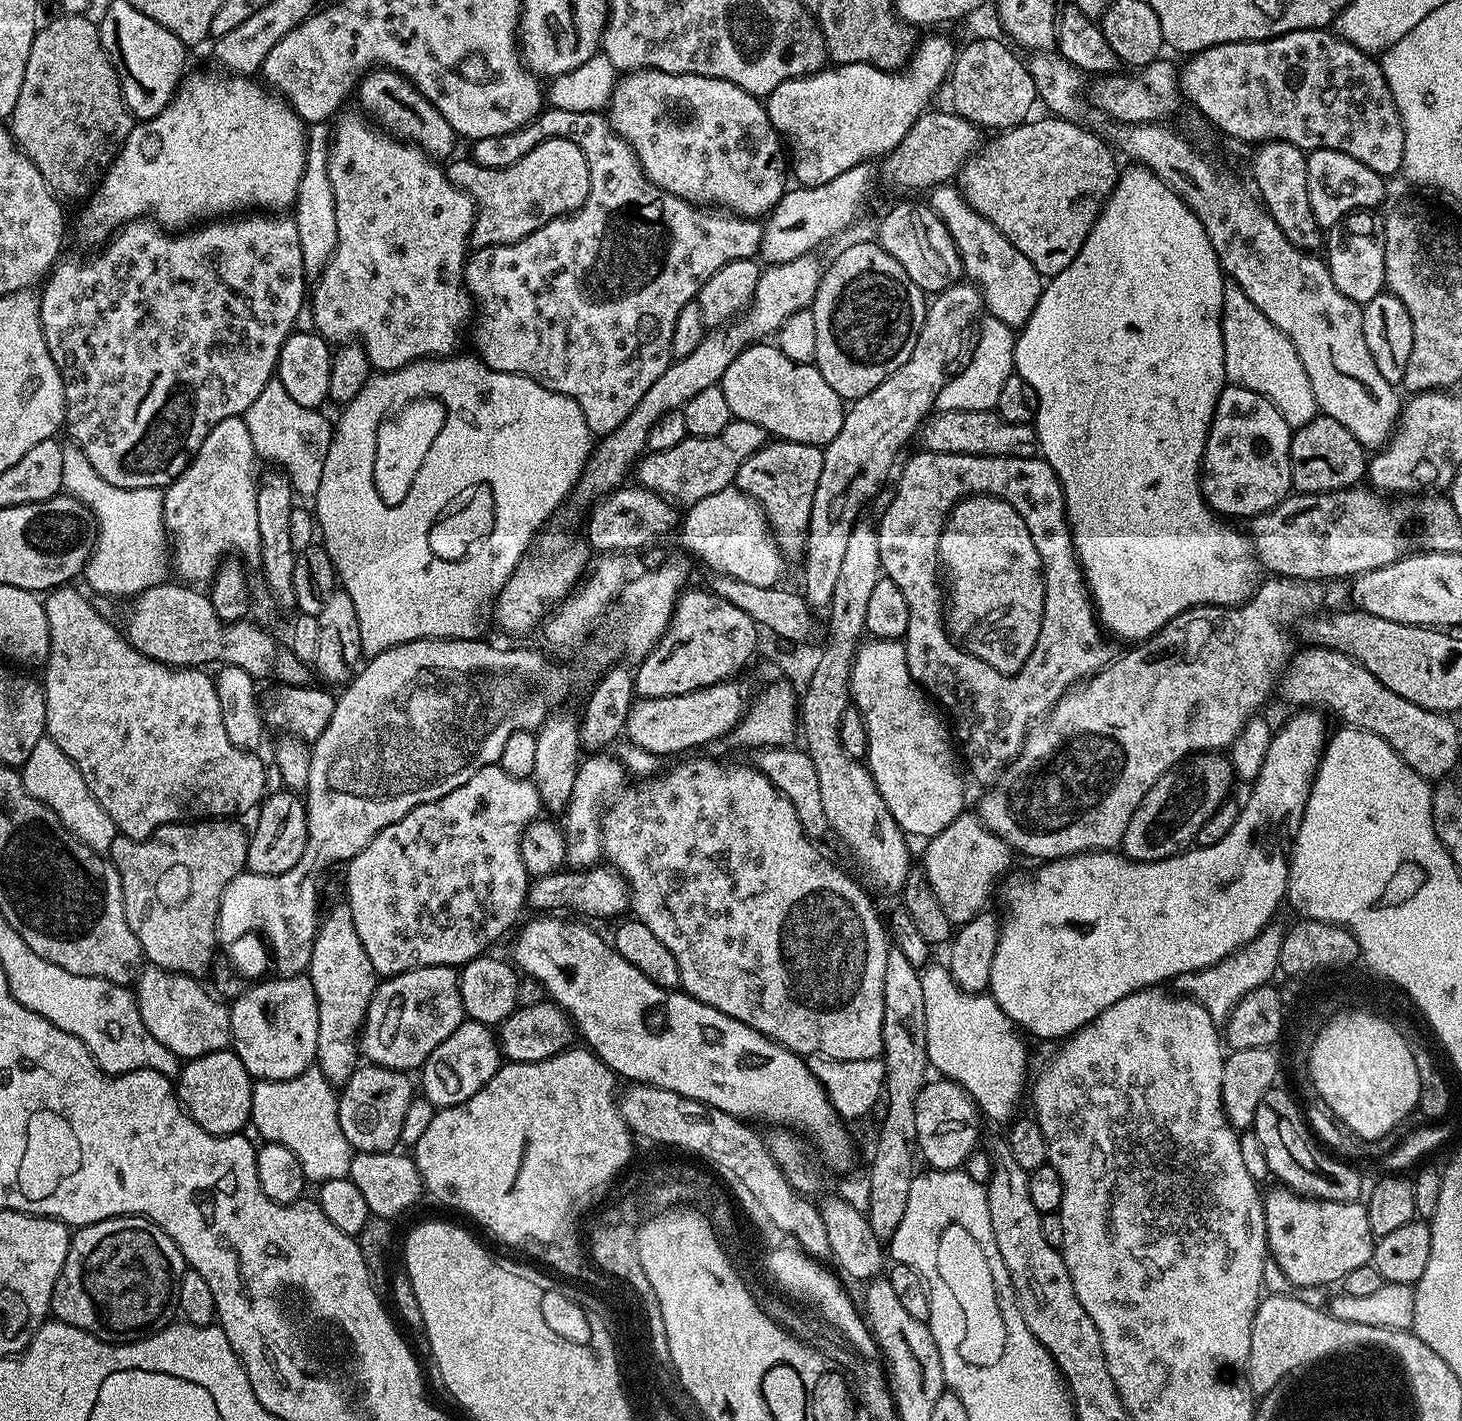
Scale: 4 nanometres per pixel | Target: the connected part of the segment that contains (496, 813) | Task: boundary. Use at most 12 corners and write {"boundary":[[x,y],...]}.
{"boundary":[[499,763],[347,861],[377,977],[463,966],[525,911],[541,812]]}

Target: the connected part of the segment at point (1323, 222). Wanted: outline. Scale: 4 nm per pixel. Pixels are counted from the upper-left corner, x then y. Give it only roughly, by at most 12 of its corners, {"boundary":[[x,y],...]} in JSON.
{"boundary":[[1307,153],[1306,190],[1321,229],[1379,209],[1385,177],[1350,154]]}

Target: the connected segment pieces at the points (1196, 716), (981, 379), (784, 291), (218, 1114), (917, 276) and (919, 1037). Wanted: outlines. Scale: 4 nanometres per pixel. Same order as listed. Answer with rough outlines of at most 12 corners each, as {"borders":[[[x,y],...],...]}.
{"borders":[[[1318,580],[1161,631],[1032,725],[980,821],[1036,862],[1124,843],[1277,691]],[[985,315],[936,408],[995,409],[1014,374],[1014,329]],[[815,255],[765,267],[752,303],[669,364],[593,447],[575,495],[625,483],[662,414],[717,387],[820,285]],[[231,1050],[187,1061],[176,1094],[215,1136],[248,1128],[254,1078]],[[931,203],[896,204],[875,239],[925,294],[964,267]],[[920,968],[882,981],[888,1113],[866,1169],[870,1230],[891,1241],[918,1168],[929,1079]]]}

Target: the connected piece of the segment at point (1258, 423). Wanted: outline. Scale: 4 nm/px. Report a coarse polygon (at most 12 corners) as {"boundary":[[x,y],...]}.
{"boundary":[[1223,388],[1200,489],[1224,518],[1293,491],[1293,429],[1262,394]]}

